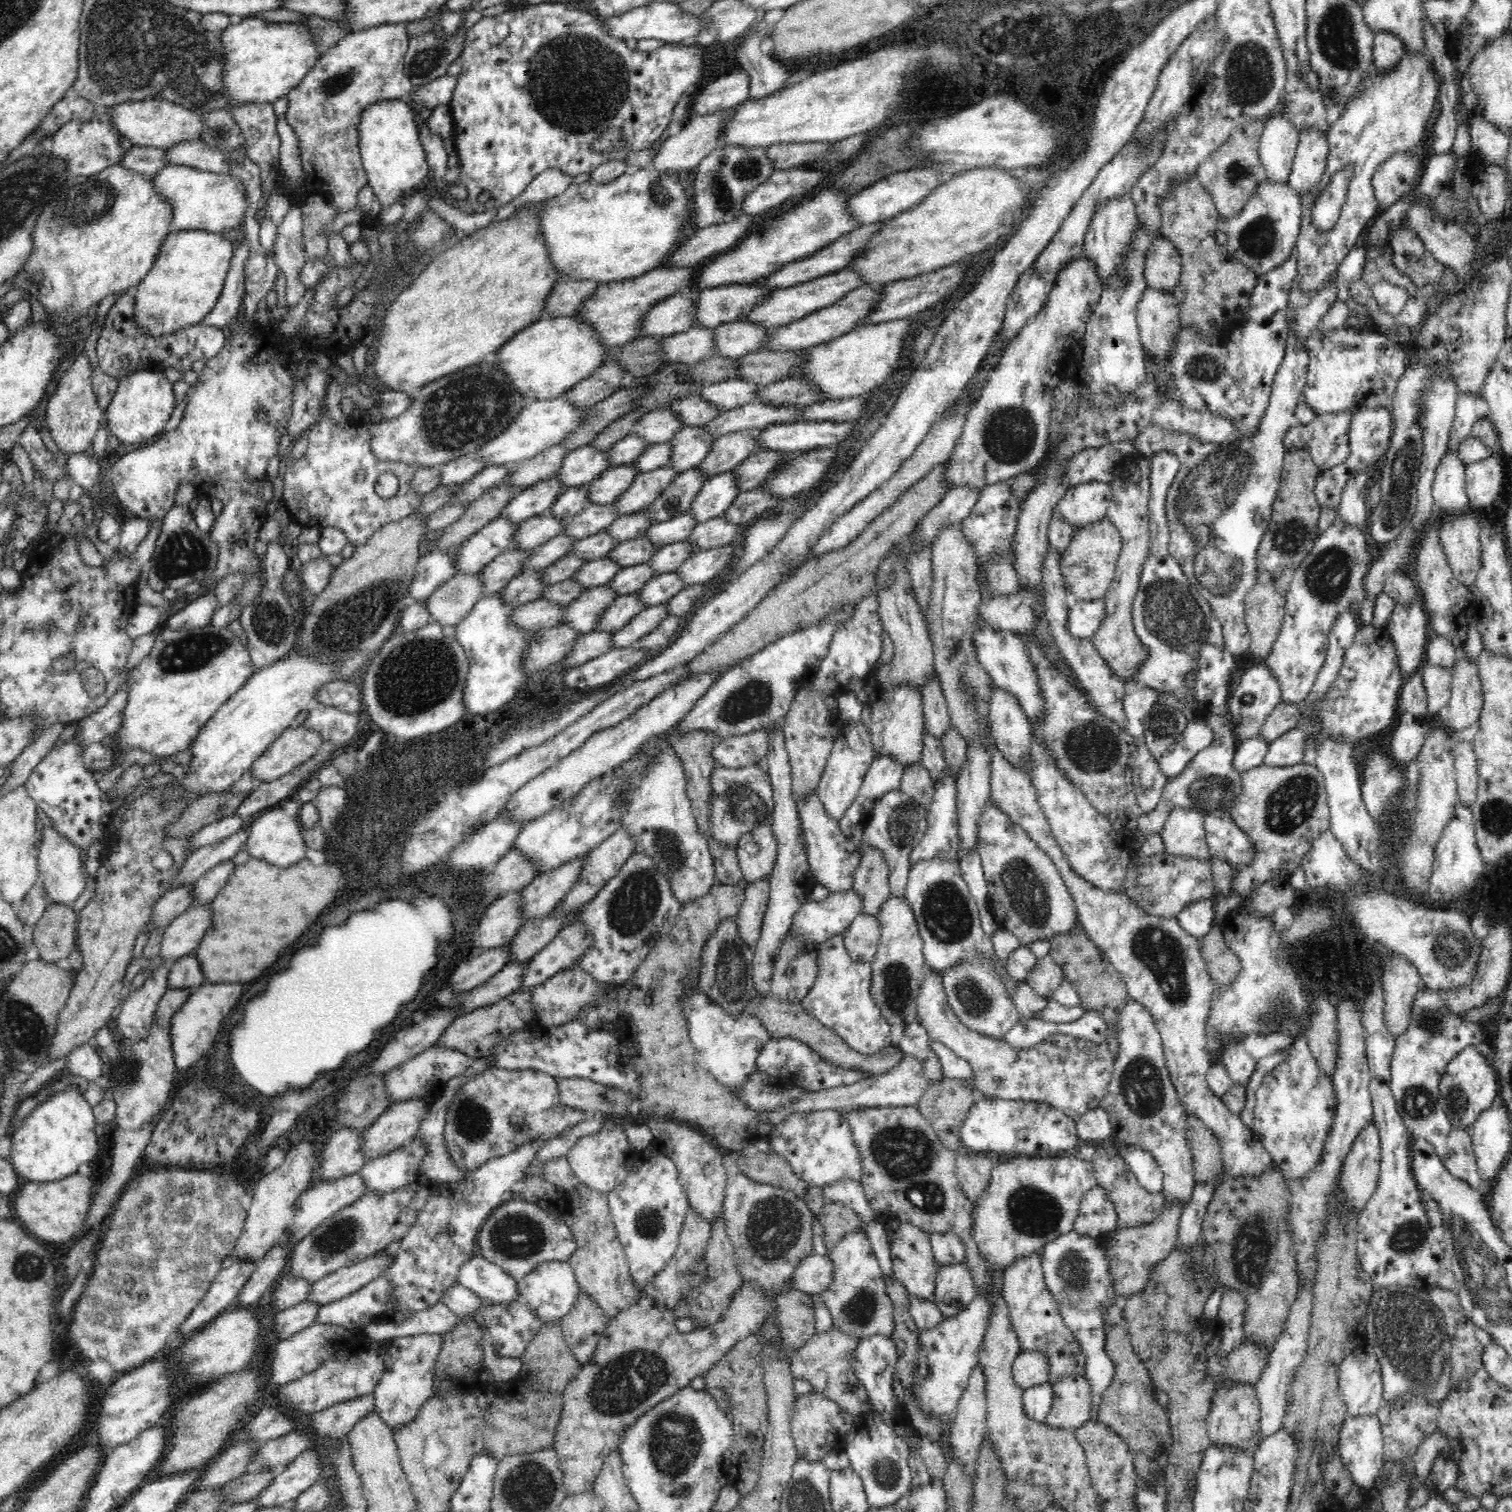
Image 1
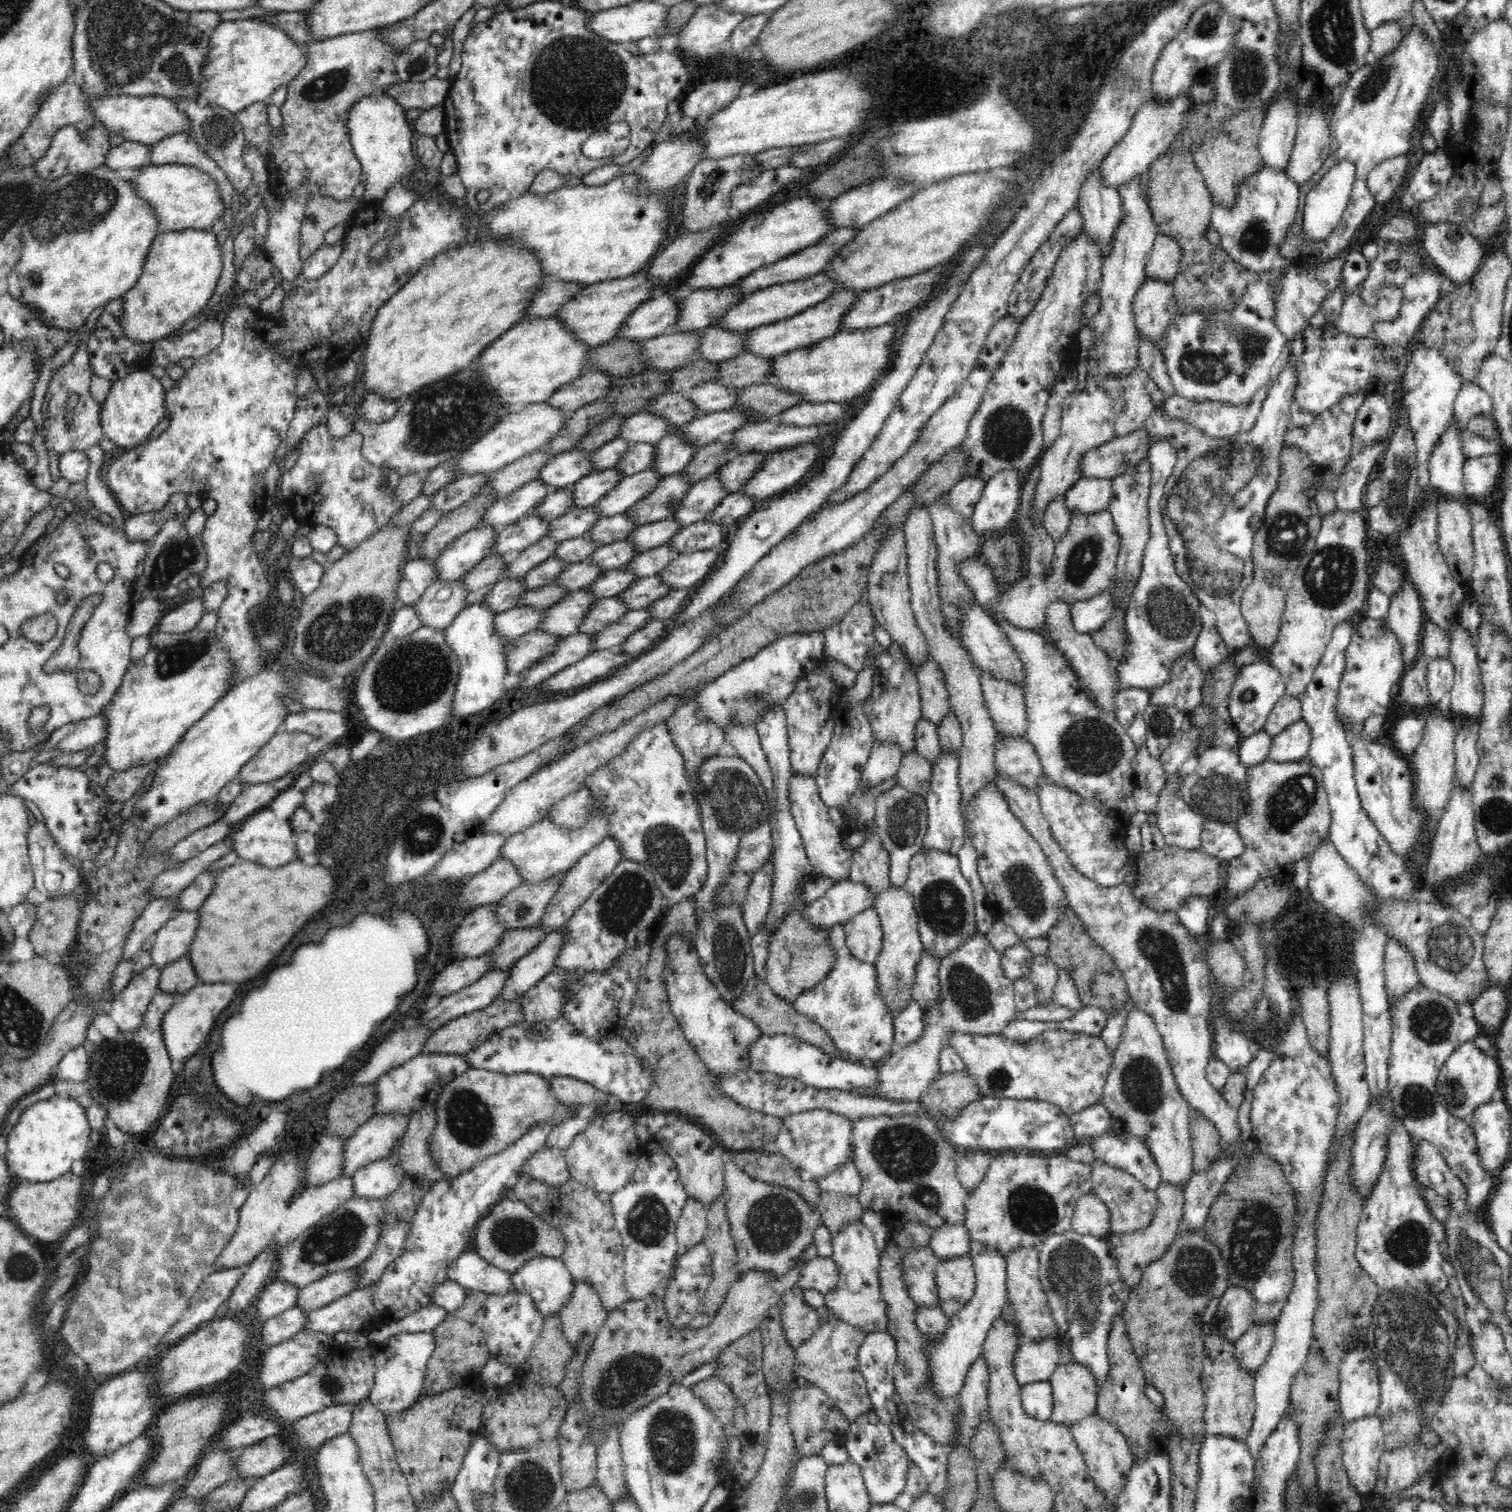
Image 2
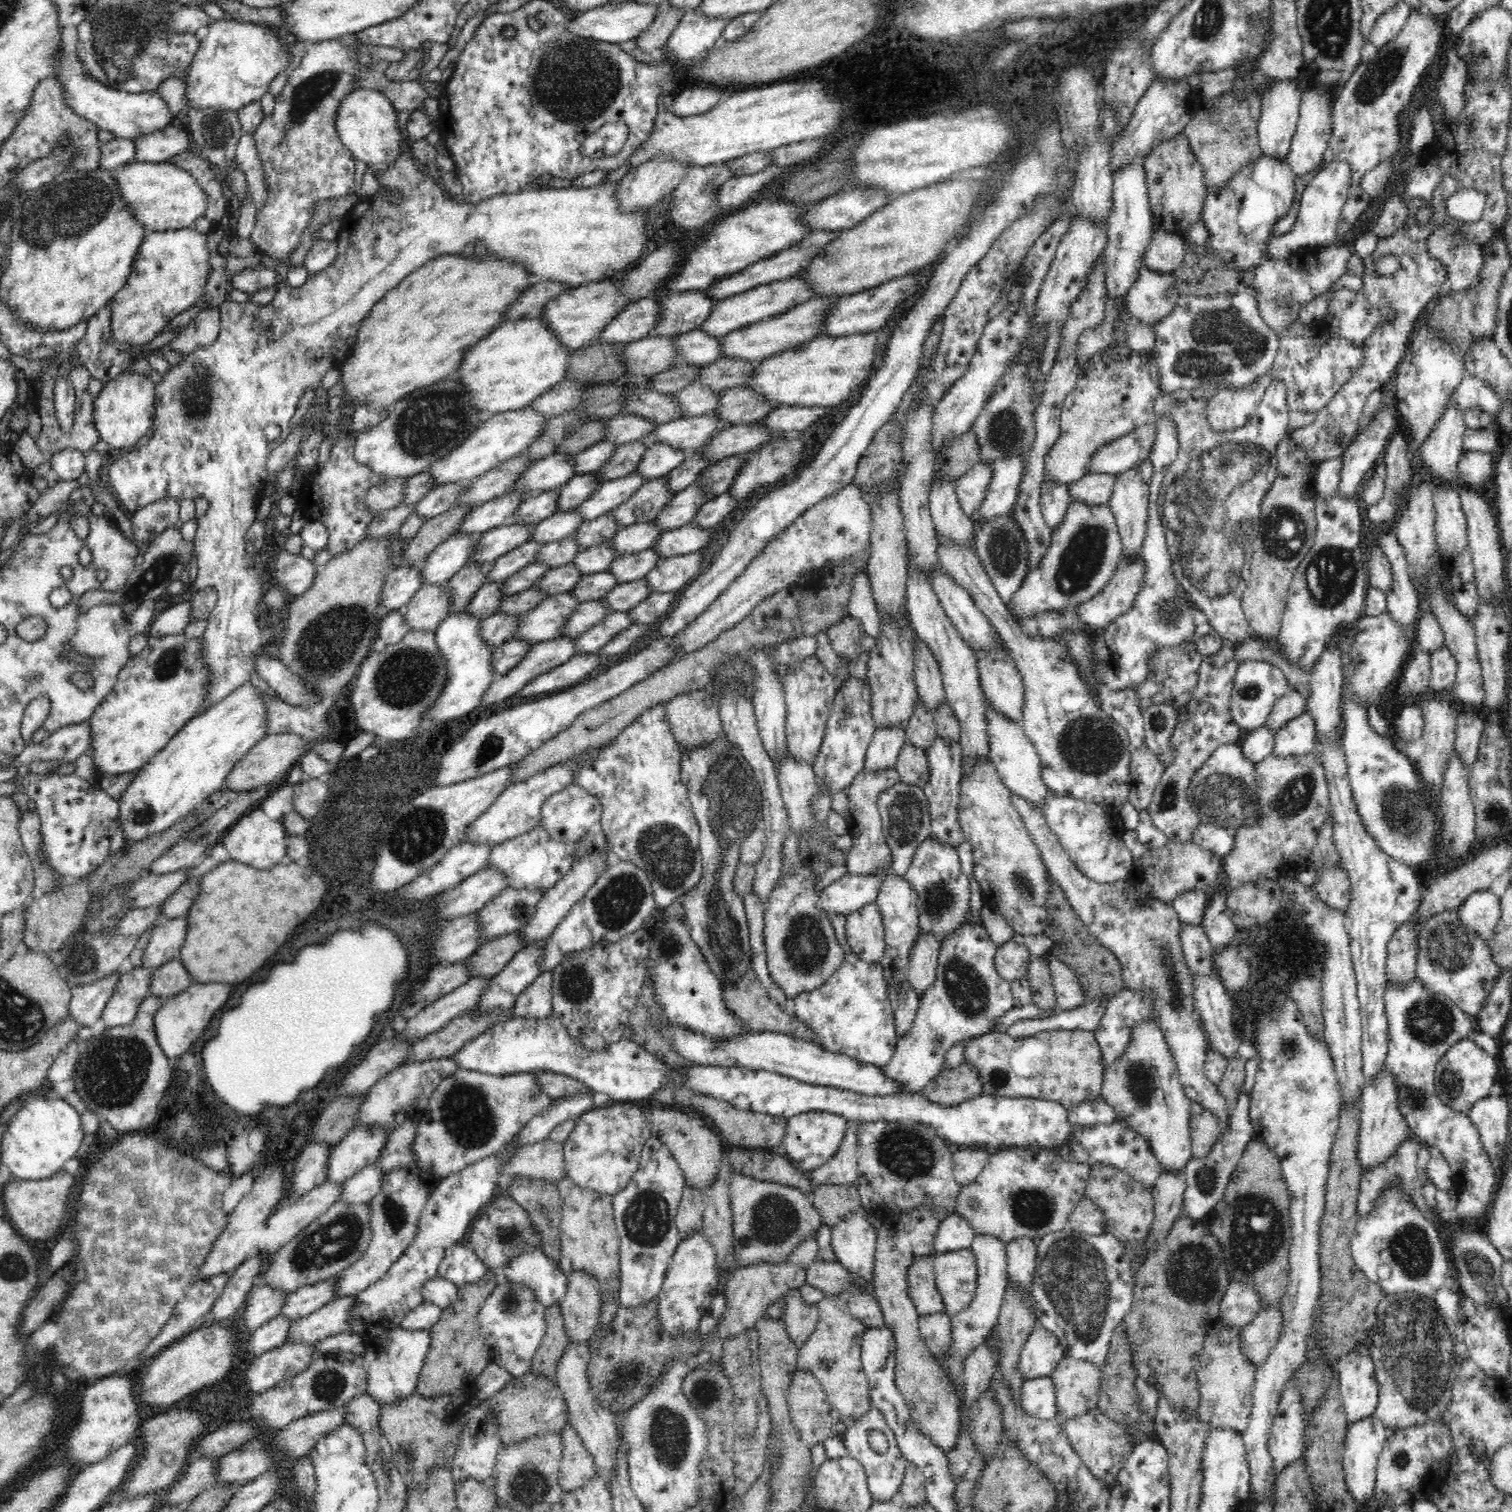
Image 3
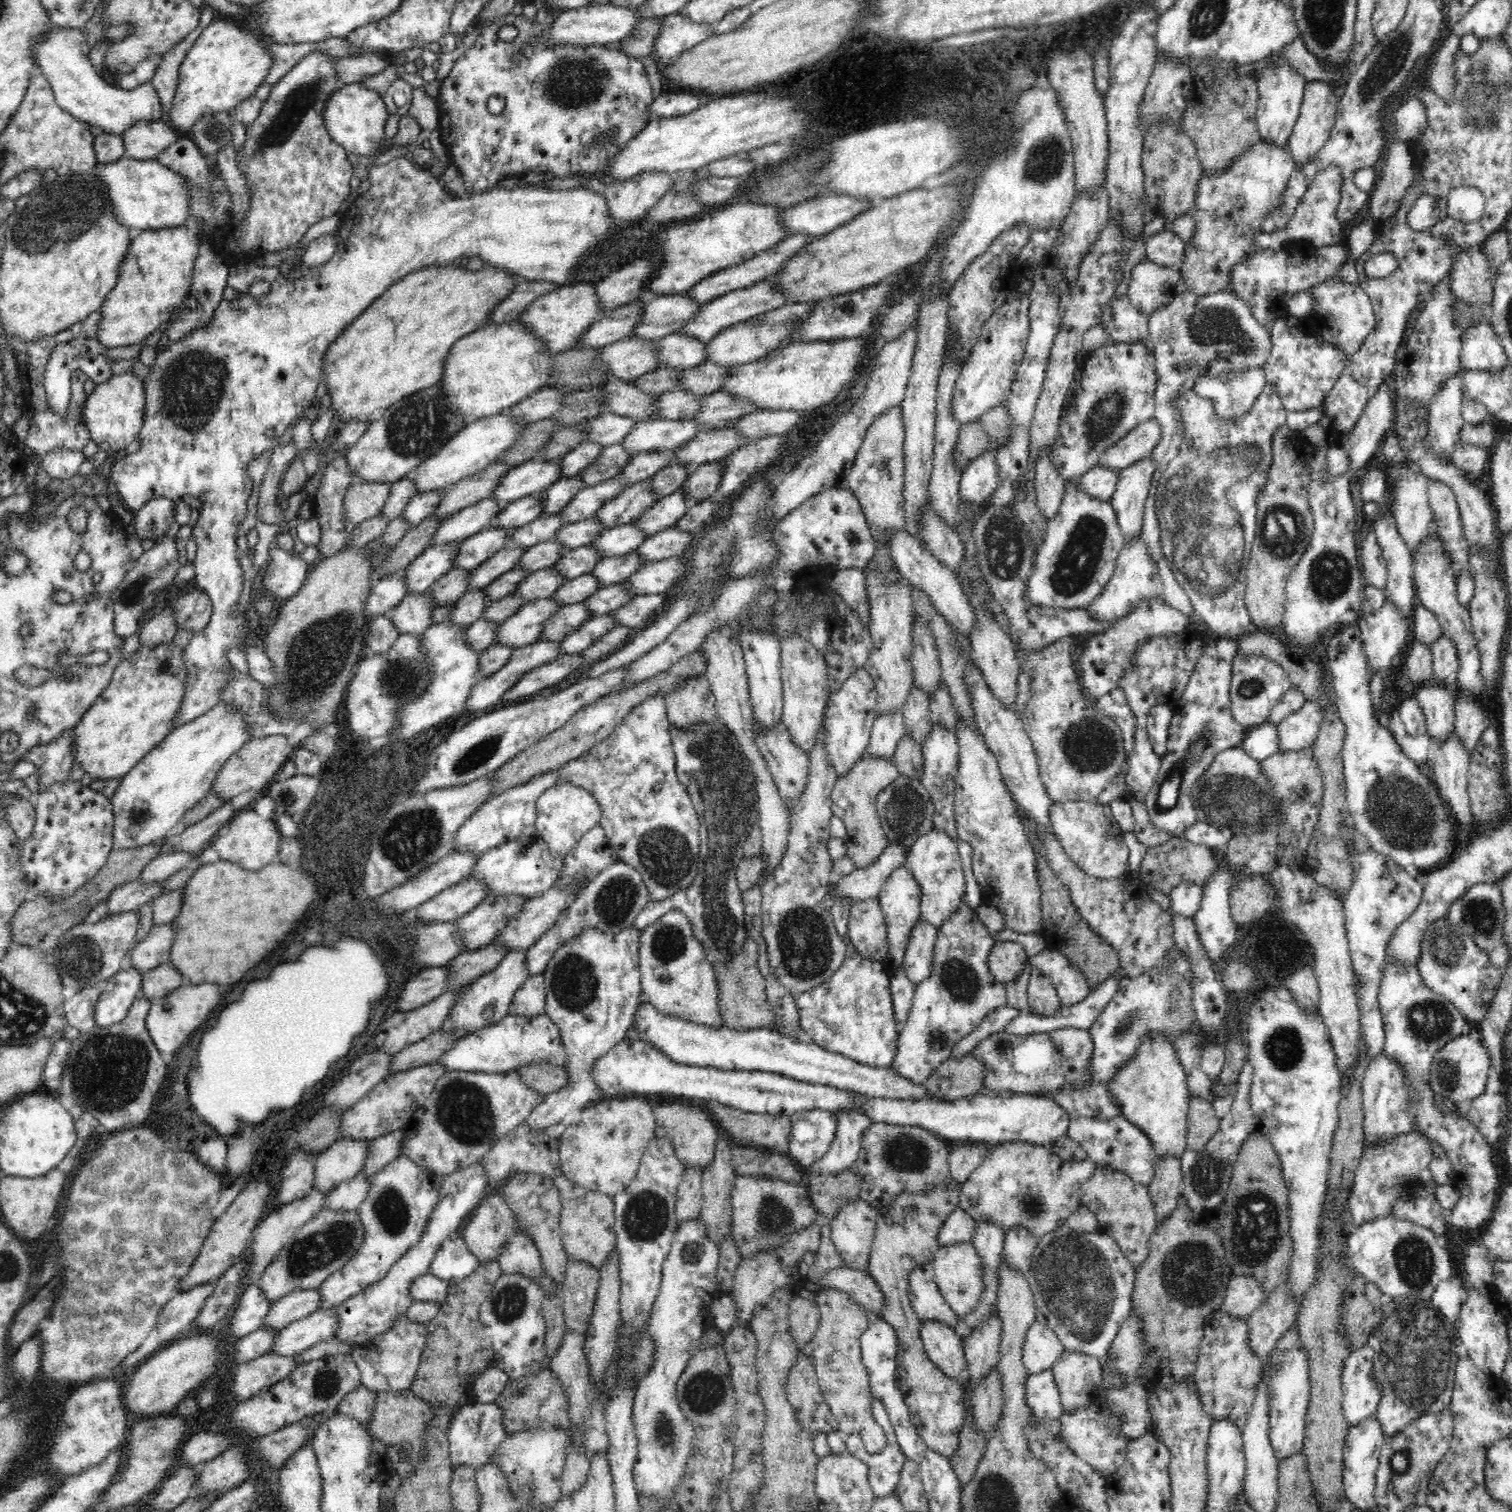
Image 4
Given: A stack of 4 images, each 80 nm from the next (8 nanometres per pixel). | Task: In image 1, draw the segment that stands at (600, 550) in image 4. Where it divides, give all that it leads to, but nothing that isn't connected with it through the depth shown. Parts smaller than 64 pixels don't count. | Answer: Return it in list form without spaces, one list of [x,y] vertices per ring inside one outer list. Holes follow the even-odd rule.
[[[684,514],[670,521],[657,522],[654,528],[646,532],[646,539],[654,542],[656,547],[672,544],[678,541],[687,541],[688,535],[698,526],[698,521],[690,514]]]

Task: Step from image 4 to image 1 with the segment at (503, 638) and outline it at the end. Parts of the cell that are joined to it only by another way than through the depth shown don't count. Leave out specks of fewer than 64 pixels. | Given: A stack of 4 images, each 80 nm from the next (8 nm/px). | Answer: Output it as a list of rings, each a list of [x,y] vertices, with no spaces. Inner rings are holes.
[[[608,585],[583,590],[576,600],[567,604],[562,624],[570,625],[580,634],[596,631],[602,612],[618,595]]]

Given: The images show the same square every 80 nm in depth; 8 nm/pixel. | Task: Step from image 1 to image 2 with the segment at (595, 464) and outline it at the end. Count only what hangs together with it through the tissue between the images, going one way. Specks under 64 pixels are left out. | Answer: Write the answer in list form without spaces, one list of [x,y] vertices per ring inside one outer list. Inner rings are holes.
[[[576,450],[561,452],[554,455],[538,473],[538,482],[560,490],[570,489],[571,486],[578,483],[580,478],[586,478],[592,468],[589,459],[590,452],[585,450]]]

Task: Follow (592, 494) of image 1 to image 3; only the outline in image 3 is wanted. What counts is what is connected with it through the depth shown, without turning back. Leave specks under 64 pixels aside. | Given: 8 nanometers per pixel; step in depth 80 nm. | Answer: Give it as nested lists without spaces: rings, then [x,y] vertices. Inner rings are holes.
[[[586,473],[570,478],[566,484],[558,489],[560,492],[560,500],[558,500],[558,505],[560,506],[558,506],[558,511],[568,511],[578,508],[600,486],[602,486],[602,481],[596,477],[595,473]]]

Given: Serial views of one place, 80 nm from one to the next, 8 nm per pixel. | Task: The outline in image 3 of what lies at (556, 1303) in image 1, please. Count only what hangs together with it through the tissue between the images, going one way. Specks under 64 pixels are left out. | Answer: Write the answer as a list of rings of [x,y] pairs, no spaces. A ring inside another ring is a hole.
[[[539,1248],[522,1250],[520,1255],[513,1256],[499,1272],[512,1283],[520,1283],[536,1293],[536,1300],[540,1301],[544,1308],[560,1302],[566,1294],[567,1275],[553,1260],[550,1260]]]

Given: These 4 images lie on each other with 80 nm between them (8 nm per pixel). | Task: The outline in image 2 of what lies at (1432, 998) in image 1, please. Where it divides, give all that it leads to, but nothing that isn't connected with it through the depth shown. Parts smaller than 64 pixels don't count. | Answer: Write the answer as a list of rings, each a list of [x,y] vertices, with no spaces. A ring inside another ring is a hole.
[[[1421,983],[1390,1009],[1393,1040],[1388,1072],[1394,1115],[1401,1119],[1412,1138],[1428,1141],[1440,1151],[1454,1175],[1464,1183],[1469,1208],[1484,1209],[1496,1178],[1480,1161],[1474,1131],[1452,1116],[1440,1103],[1437,1092],[1442,1065],[1459,1044],[1480,1035],[1480,1025],[1474,1017],[1466,1018],[1448,996],[1430,991]]]

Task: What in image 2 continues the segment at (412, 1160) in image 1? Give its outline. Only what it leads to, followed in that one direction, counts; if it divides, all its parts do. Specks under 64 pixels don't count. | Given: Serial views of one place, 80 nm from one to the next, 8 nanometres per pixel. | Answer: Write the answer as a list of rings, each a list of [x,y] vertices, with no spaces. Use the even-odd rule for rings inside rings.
[[[391,1155],[361,1166],[351,1176],[353,1198],[383,1198],[397,1189],[407,1174]]]

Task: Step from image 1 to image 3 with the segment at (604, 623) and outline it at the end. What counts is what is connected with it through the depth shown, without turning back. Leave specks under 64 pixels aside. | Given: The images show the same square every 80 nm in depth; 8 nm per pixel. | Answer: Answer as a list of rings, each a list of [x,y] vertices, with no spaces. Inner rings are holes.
[[[599,600],[581,601],[570,614],[566,628],[562,632],[562,637],[576,638],[582,636],[586,630],[590,630],[592,626],[600,624],[606,620],[608,614],[612,614],[614,610],[607,608],[605,604]]]

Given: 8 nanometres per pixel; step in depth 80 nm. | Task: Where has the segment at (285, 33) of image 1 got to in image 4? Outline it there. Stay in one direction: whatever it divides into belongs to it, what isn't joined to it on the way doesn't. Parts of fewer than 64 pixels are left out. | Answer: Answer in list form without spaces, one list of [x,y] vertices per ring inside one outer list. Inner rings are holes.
[[[214,22],[206,26],[180,66],[176,94],[171,109],[165,114],[169,125],[189,135],[202,116],[220,111],[233,112],[238,105],[244,104],[274,66],[274,59],[264,48],[266,43],[267,38],[262,38],[256,31],[244,30],[230,22]]]

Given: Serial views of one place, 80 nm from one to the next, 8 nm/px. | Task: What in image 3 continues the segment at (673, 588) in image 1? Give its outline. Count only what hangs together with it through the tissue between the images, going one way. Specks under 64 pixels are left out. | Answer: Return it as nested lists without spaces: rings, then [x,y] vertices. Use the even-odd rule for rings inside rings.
[[[642,578],[622,584],[618,583],[602,596],[601,601],[611,610],[628,612],[640,604],[652,591],[654,590],[651,590]]]

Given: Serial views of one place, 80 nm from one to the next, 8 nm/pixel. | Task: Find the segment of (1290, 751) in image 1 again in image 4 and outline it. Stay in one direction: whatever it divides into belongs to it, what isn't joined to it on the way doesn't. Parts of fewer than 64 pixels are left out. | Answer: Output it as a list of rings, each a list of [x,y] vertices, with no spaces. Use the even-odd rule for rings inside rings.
[[[1307,700],[1299,711],[1282,719],[1282,722],[1277,724],[1280,752],[1312,747],[1318,736],[1323,715],[1320,703]]]

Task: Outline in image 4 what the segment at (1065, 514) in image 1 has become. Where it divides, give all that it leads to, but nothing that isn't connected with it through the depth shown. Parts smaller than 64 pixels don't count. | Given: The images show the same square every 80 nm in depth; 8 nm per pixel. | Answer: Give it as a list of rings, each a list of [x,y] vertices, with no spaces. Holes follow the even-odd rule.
[[[1096,465],[1080,478],[1080,485],[1085,494],[1108,502],[1116,491],[1118,480],[1119,470]]]

